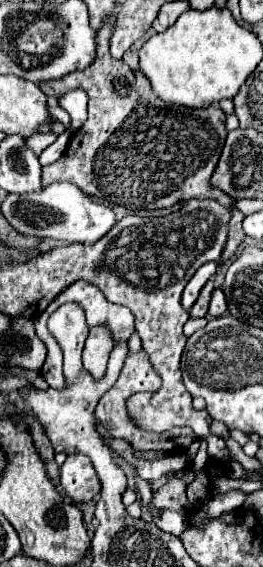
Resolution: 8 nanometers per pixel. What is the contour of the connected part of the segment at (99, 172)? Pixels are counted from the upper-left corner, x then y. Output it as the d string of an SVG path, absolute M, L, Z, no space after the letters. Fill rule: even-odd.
M106 19L104 27L96 33L96 59L92 65L88 65L82 71L74 71L64 75L62 79L52 79L40 83L40 89L48 97L62 99L70 89L82 89L88 93L88 121L80 131L76 131L68 143L66 153L54 161L52 165L46 165L42 169L42 185L48 187L54 181L68 181L78 185L86 195L96 197L100 201L106 201L110 205L122 205L126 209L164 209L172 207L180 201L190 199L216 199L222 205L230 207L230 221L228 221L228 241L224 245L222 259L218 265L222 265L226 259L234 257L245 239L242 233L242 221L244 215L238 209L232 209L234 203L230 203L230 195L224 195L220 189L212 187L210 177L216 169L220 151L224 147L226 139L226 115L218 107L208 109L188 109L180 105L168 105L162 99L158 99L152 89L150 81L140 71L132 71L126 63L114 59L108 51L108 37L112 33L112 21Z

